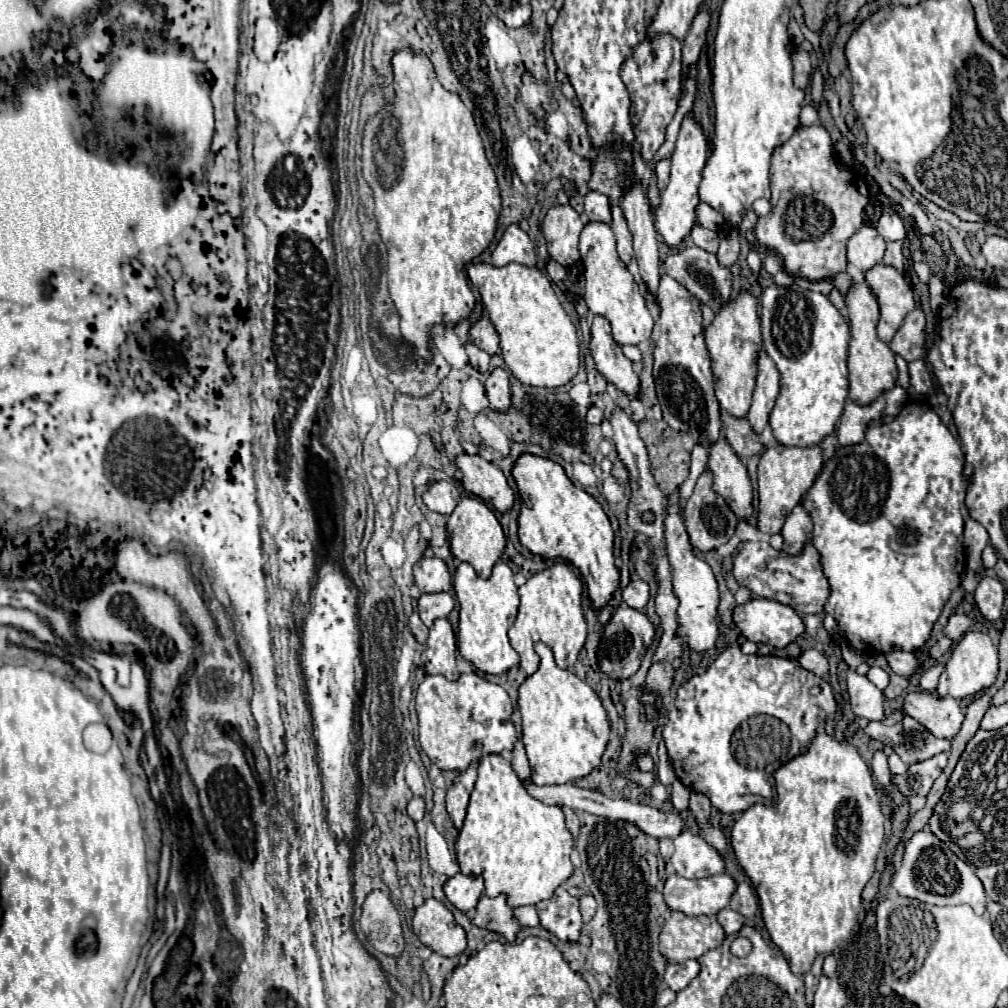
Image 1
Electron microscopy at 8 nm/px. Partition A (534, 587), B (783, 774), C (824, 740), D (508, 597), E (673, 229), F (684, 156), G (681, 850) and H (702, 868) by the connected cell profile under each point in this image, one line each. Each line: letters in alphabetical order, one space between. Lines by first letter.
A
B C
D
E F
G H

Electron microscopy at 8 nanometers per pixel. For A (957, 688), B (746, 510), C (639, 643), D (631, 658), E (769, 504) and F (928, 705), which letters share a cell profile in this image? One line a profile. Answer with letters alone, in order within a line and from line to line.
A
B
C D
E
F

